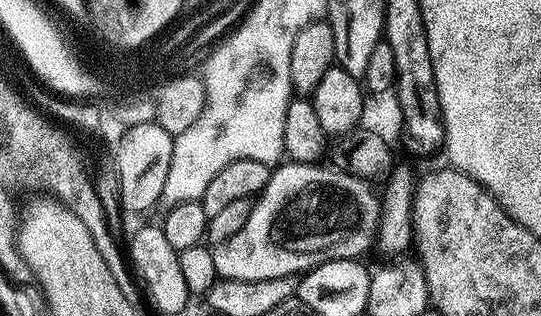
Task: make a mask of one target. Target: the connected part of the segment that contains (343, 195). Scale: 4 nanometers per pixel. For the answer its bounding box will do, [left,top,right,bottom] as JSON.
[212,161,381,281]

